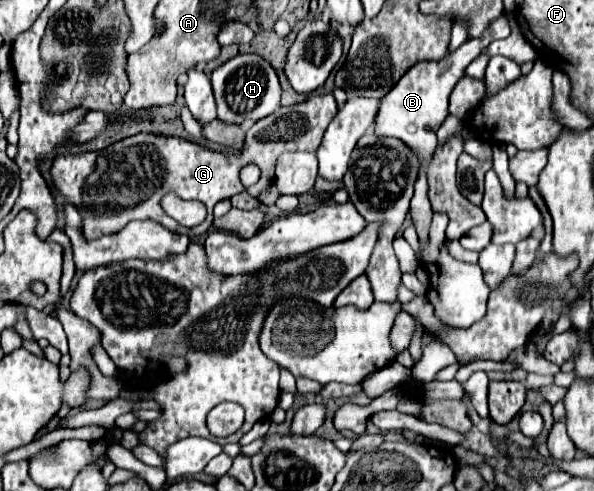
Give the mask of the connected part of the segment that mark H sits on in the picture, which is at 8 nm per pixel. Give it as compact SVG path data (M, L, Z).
M239 54L223 66L219 66L217 70L213 70L211 86L217 104L217 120L227 124L243 124L245 120L257 122L279 108L279 78L271 64L257 54Z

